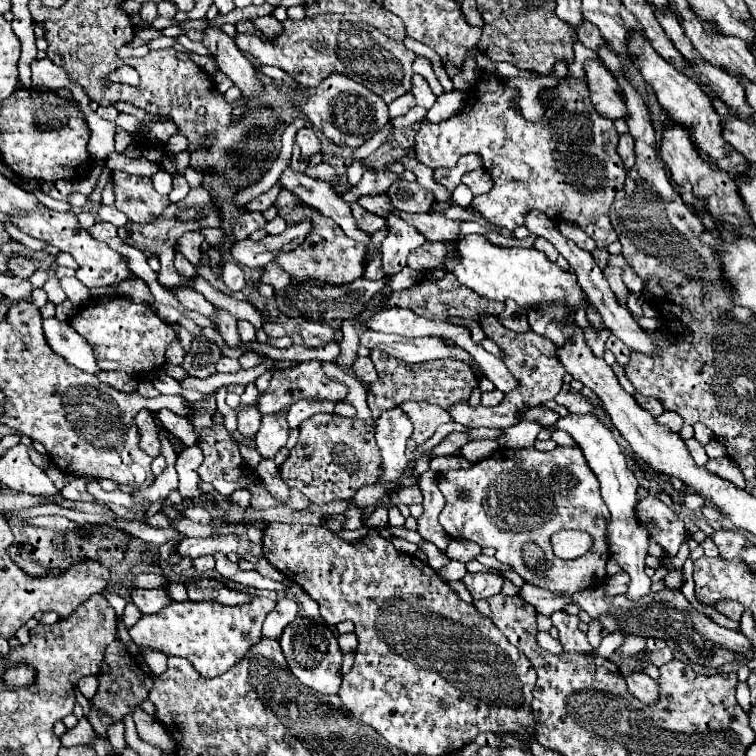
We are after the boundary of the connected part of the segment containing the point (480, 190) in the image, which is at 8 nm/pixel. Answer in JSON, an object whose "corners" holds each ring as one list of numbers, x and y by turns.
{"corners":[[481,169,481,173,469,173,469,187,471,187,473,195,487,193,491,189,491,183,493,183,493,179,485,169]]}

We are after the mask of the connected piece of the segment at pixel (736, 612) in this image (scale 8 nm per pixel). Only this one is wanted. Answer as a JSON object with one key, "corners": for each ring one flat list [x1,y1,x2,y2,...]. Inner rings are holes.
{"corners":[[715,603,713,607,717,607,721,613,725,613,729,619,733,619,733,621,739,621,739,617,741,617,741,613,743,613,743,609,737,605,737,603]]}

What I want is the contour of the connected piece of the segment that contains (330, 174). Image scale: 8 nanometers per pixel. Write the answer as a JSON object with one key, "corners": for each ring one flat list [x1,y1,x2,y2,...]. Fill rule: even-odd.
{"corners":[[321,163,319,167,309,167,309,169,305,169,305,173,313,179,321,179,321,181,327,181,333,187,337,187,337,171,329,163]]}

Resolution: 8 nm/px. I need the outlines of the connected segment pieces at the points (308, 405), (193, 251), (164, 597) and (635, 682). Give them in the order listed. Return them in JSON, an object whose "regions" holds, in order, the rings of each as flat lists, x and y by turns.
{"regions":[[[303,399,289,407,287,421,291,427,297,427,301,421,309,419,311,415,333,413,333,409,335,409,335,401,331,401,331,399]],[[193,231,193,233,185,233,181,239,179,239,179,249,183,251,183,255,191,261,191,265,195,265,195,267,201,267,203,265,203,251,201,251,201,243,203,243,205,239,197,233,197,231]],[[159,587,159,589,135,589,131,593,131,599,139,607,139,611,147,613,147,615,159,613,161,609,165,609,173,601,163,587]],[[635,671,635,673,627,675,625,681,629,685,631,695,635,695,637,699,641,699,643,703,655,703,655,699,659,699,659,685,647,673]]]}

